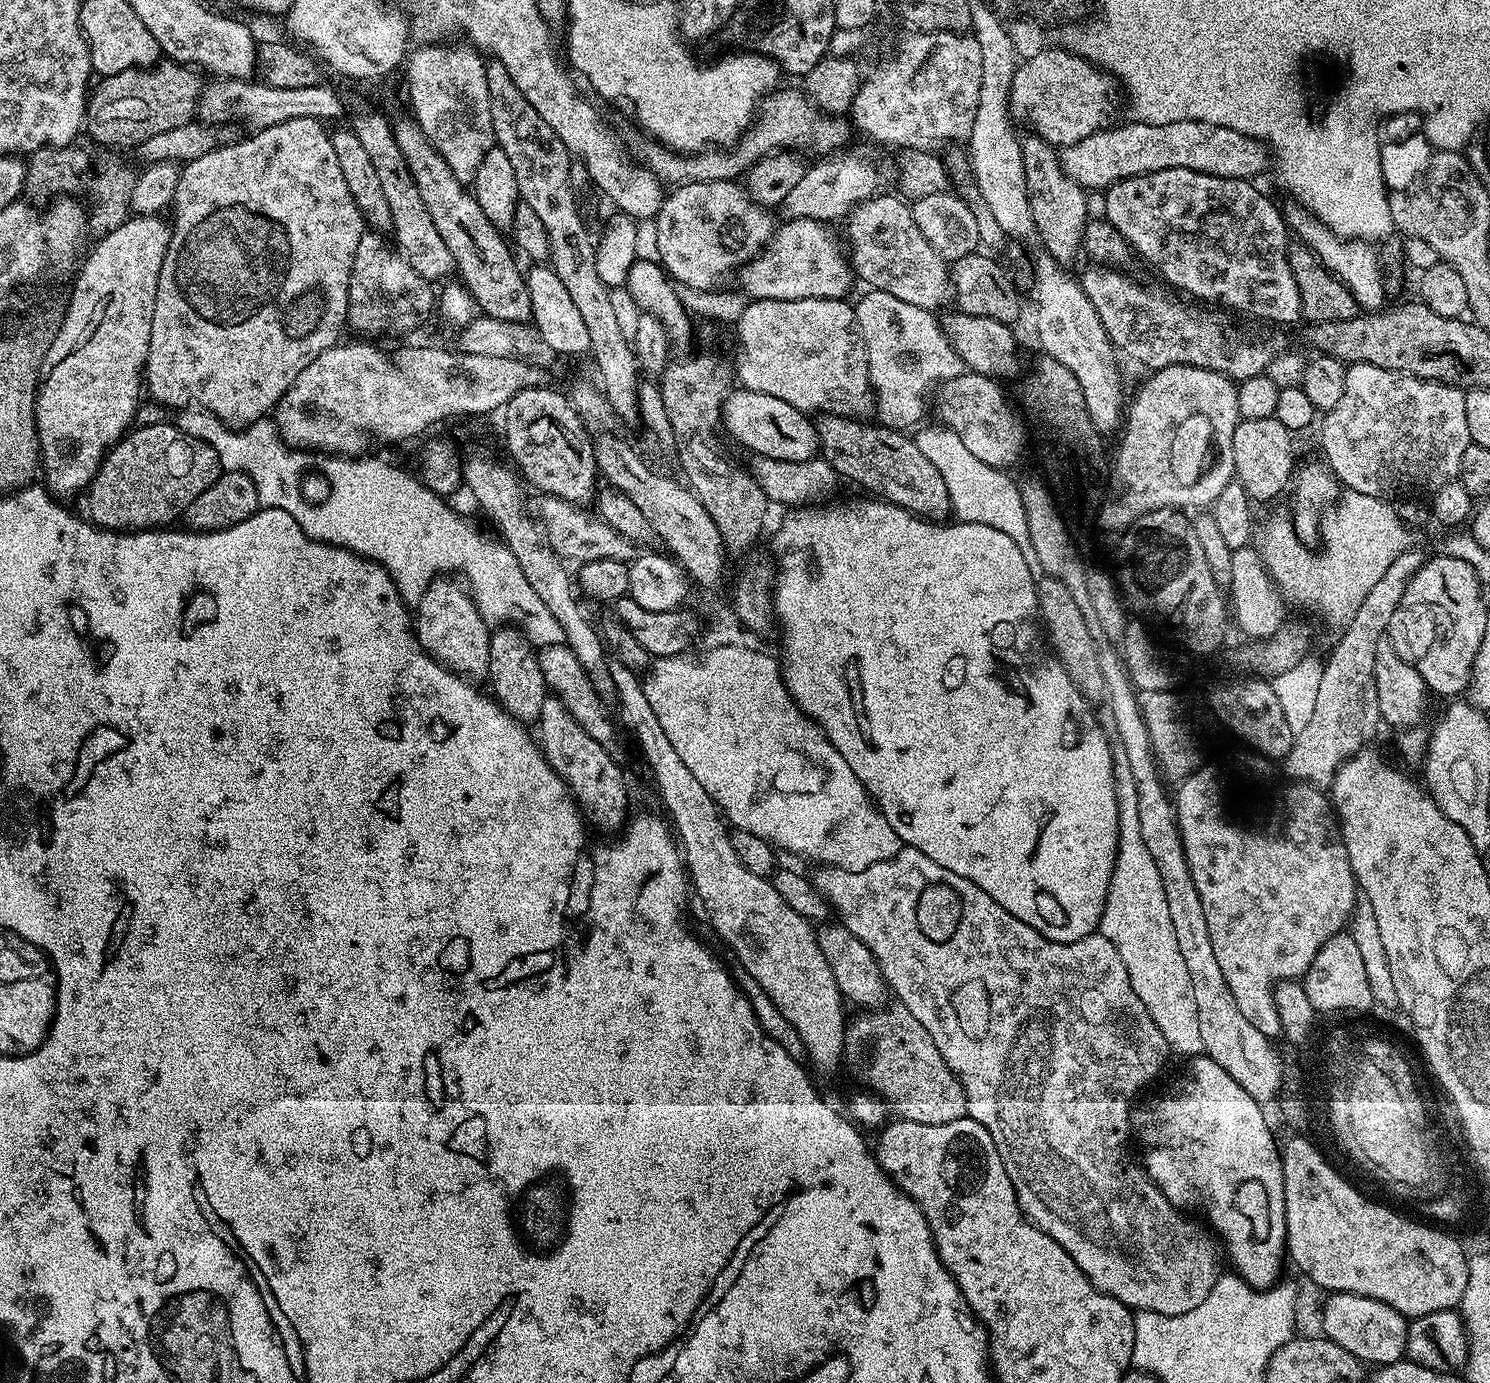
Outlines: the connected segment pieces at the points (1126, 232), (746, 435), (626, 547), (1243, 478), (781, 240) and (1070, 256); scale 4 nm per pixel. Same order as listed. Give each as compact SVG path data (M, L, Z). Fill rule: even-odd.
M1162 169L1154 173L1146 173L1141 176L1126 178L1118 181L1111 188L1103 193L1105 206L1102 209L1103 219L1112 224L1122 238L1132 247L1133 253L1140 256L1148 264L1153 264L1160 271L1160 276L1168 284L1173 284L1176 288L1181 288L1184 292L1189 292L1196 300L1205 300L1208 304L1221 304L1224 308L1233 308L1236 312L1241 312L1244 316L1253 316L1256 320L1269 320L1272 324L1296 324L1301 323L1302 302L1298 294L1298 282L1294 280L1294 274L1290 270L1288 261L1288 245L1290 243L1290 229L1284 222L1283 211L1268 196L1263 196L1254 186L1251 179L1236 180L1234 178L1218 177L1214 174L1180 169Z
M737 387L728 392L722 412L724 417L728 415L724 420L725 426L730 431L737 432L741 442L752 448L748 450L755 455L778 458L786 462L806 462L817 455L820 447L817 425L805 413L790 406L790 402L782 402L782 398L773 398L770 394L758 394Z
M541 495L539 499L536 509L534 508L535 515L550 538L550 546L559 554L561 560L573 560L573 565L579 566L586 562L598 562L598 558L614 558L625 562L636 559L638 548L622 534L618 534L613 527L608 526L598 515L587 516L583 507L560 500L557 496Z
M1275 416L1241 420L1234 430L1235 479L1248 491L1253 501L1272 500L1280 491L1287 489L1294 479L1297 467L1292 453L1294 434L1282 426ZM1296 464L1296 465L1295 465ZM1293 467L1293 468L1292 468Z
M810 218L785 219L783 223L755 256L739 265L739 291L752 300L845 299L852 288L854 273L841 241L839 244L828 229L831 227Z
M1028 134L1027 137L1025 135L1020 141L1020 149L1022 150L1022 166L1026 170L1028 205L1032 211L1032 218L1036 223L1036 236L1038 240L1044 243L1042 245L1043 251L1048 252L1061 265L1072 266L1070 264L1076 260L1076 248L1078 252L1084 239L1084 227L1090 219L1089 193L1081 188L1078 182L1064 173L1057 149L1053 145L1047 144L1040 136Z

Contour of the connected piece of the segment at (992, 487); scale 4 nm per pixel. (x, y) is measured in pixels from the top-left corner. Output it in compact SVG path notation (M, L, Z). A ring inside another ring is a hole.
M924 428L915 433L914 439L922 453L937 467L938 473L946 482L949 491L951 511L957 521L966 524L994 526L994 530L1002 530L1007 534L1014 546L1022 550L1022 558L1026 558L1026 566L1036 574L1040 572L1040 563L1034 554L1034 546L1030 542L1030 526L1026 526L1026 506L1022 506L1020 485L1007 476L1004 468L995 468L978 458L966 446L966 442L952 428Z

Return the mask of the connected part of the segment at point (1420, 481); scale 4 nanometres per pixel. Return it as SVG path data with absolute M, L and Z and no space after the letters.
M1373 364L1347 365L1342 398L1338 400L1338 406L1323 413L1319 428L1323 459L1336 480L1349 492L1370 494L1387 501L1391 501L1392 496L1411 497L1408 496L1411 492L1431 494L1446 486L1446 482L1457 479L1462 466L1462 453L1472 443L1470 426L1466 426L1463 391L1454 390L1450 384L1419 380L1406 372L1386 370Z

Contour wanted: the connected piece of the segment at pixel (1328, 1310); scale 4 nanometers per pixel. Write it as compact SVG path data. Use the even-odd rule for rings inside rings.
M1334 1292L1327 1299L1320 1312L1324 1339L1338 1342L1342 1350L1350 1350L1354 1358L1368 1366L1383 1366L1405 1359L1408 1320L1402 1313L1386 1306L1386 1302L1378 1302L1362 1294Z

